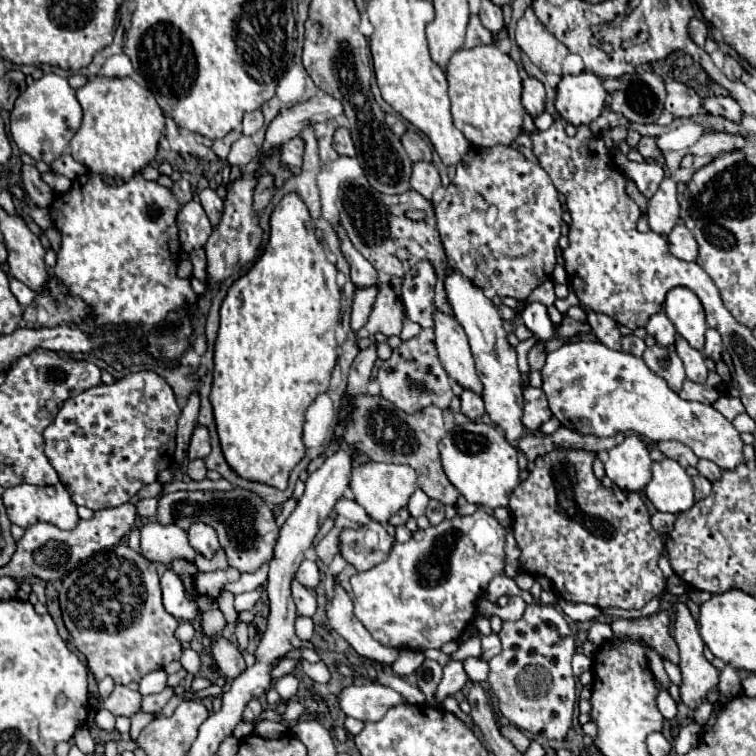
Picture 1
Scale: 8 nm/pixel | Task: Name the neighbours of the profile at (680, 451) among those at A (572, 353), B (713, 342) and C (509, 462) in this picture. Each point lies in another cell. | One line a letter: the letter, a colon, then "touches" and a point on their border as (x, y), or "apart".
A: touches (680, 442)
B: apart
C: apart

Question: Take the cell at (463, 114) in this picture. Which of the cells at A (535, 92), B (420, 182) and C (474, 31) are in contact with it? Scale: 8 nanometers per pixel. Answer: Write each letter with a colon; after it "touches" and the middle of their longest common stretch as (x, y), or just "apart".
A: touches (521, 98)
B: apart
C: touches (478, 45)

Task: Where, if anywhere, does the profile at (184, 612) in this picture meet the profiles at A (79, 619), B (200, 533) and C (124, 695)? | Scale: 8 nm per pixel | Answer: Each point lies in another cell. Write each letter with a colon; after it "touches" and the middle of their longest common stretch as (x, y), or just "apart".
A: touches (163, 604)
B: apart
C: apart

